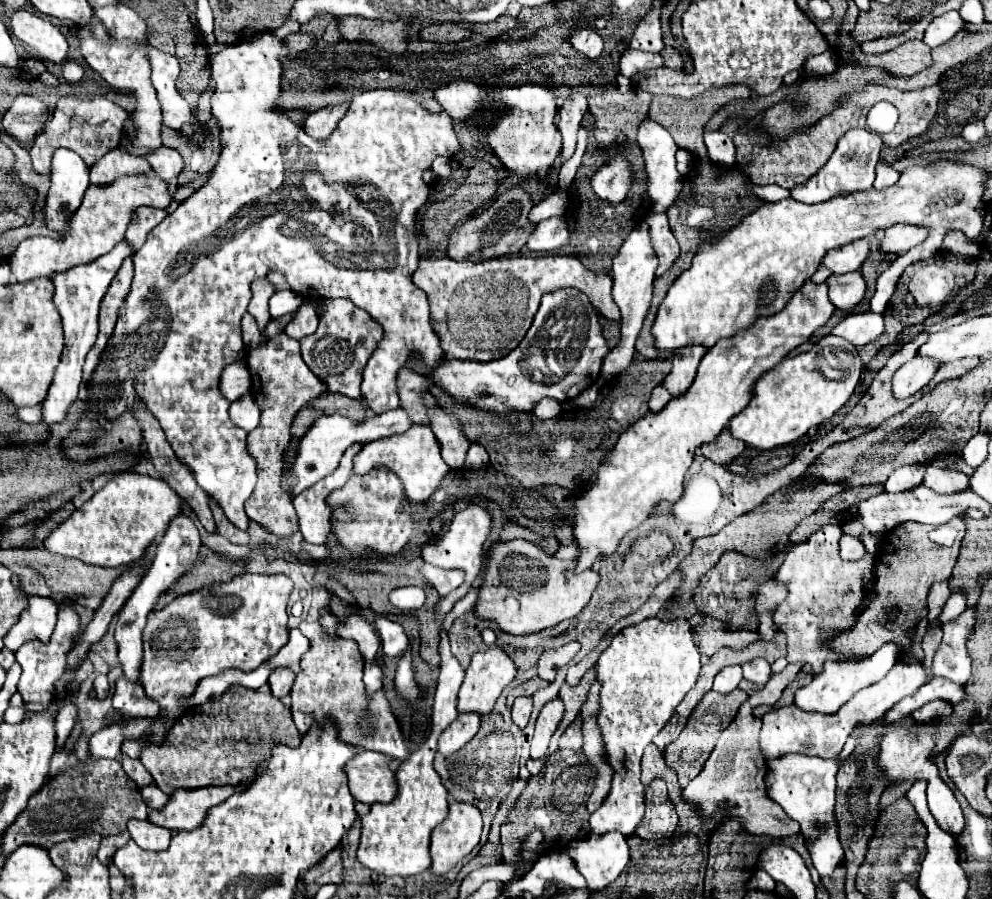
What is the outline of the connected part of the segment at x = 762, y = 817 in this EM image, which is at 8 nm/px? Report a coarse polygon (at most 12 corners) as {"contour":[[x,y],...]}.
{"contour":[[802,663],[750,695],[684,789],[704,817],[728,803],[752,835],[790,837],[764,785],[766,761],[752,715],[774,705]]}

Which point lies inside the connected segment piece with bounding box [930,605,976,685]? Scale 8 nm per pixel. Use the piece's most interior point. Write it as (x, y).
(952, 662)

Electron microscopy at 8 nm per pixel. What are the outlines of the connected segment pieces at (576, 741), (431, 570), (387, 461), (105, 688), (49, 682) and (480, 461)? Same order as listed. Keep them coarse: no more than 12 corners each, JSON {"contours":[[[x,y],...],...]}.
{"contours":[[[578,719],[560,737],[560,747],[578,749],[582,731]],[[420,567],[442,597],[464,581],[462,571]],[[426,425],[366,443],[354,473],[378,465],[426,501],[450,471]],[[106,675],[94,681],[96,699],[106,699],[110,685]],[[73,601],[59,606],[50,643],[24,643],[24,703],[46,707],[66,667],[80,619]],[[472,443],[464,467],[488,465],[486,447]]]}

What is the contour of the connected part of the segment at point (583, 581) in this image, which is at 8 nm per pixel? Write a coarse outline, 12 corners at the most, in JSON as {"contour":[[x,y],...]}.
{"contour":[[514,539],[486,553],[474,615],[510,635],[576,617],[600,575]]}

